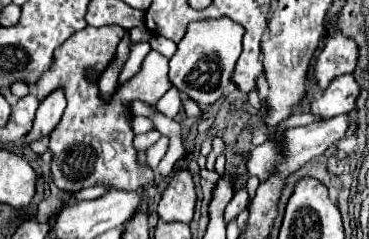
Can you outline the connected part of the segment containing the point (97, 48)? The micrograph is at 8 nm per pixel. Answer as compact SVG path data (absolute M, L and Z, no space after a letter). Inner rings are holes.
M105 25L105 27L91 27L81 29L75 37L69 37L55 53L55 69L35 85L33 93L39 101L51 95L57 87L65 91L67 107L59 125L53 129L49 137L49 151L53 153L51 159L51 173L53 183L61 189L85 189L93 185L111 185L115 189L139 189L143 181L151 177L149 167L141 167L135 157L133 147L133 129L131 129L131 101L141 97L163 97L173 85L167 77L167 57L157 51L151 51L143 61L143 69L137 77L121 83L109 101L103 101L99 95L97 79L89 79L87 71L101 75L107 65L115 57L115 49L123 37L123 29L119 25Z

